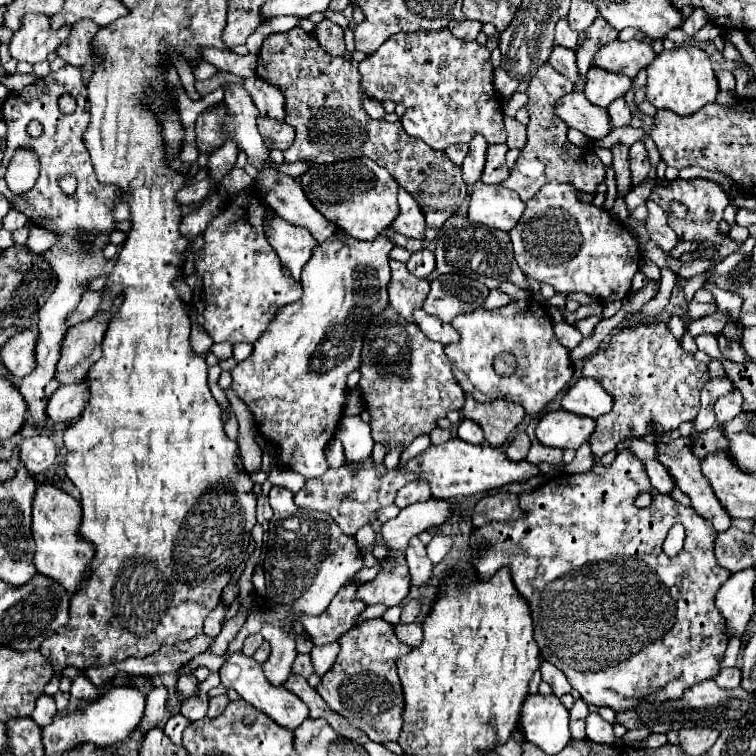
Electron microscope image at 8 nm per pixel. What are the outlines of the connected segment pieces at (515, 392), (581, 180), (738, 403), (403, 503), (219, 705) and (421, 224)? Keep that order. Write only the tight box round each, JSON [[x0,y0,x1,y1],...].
[[446,298,574,416],[502,64,604,202],[714,388,742,424],[394,482,430,508],[208,694,230,718],[392,188,426,240]]

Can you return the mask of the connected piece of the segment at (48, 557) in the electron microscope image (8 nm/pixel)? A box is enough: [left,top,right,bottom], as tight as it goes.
[32,484,94,594]

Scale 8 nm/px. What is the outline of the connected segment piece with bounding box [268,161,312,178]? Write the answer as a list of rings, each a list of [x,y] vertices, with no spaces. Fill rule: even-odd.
[[[270,161],[269,166],[276,168],[276,170],[282,170],[282,172],[286,172],[288,176],[294,176],[294,178],[298,178],[298,176],[302,176],[312,164],[308,164],[308,162],[296,162],[296,164],[277,164],[275,162]]]

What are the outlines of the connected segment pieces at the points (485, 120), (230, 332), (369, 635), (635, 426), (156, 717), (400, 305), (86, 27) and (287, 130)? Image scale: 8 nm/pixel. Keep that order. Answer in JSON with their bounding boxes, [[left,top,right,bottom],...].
[[358,28,506,150],[194,190,300,344],[316,618,412,742],[582,324,710,458],[140,686,168,730],[388,260,430,322],[56,20,100,66],[258,118,294,150]]

